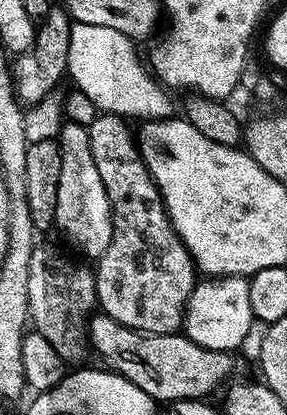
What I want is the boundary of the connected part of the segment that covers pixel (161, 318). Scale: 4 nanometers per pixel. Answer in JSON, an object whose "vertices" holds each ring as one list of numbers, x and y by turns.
{"vertices":[[98,114,98,119,93,124,88,124,88,130,91,141,92,156,95,157,96,168,99,169,99,176,103,179,103,185,106,186,107,199,110,202,110,217,113,218,113,236,111,243,107,246,106,252,96,260,95,278,97,281,97,301,100,310,106,315,115,317,115,321,119,321,123,325,127,325,136,331,146,331,149,335,172,335,182,330,185,321,185,306,191,297,194,287,199,282,199,272,193,265,193,259,189,256,189,250,183,245,183,241,175,233,175,229,169,220,169,214,165,211,165,200,161,198,159,189,155,185,155,181,149,176,149,170,144,159,141,158,141,150,137,148,137,141,134,132,129,131,130,125,122,116,114,114]]}

